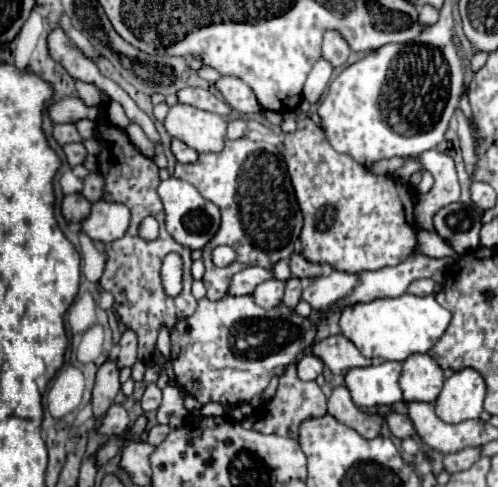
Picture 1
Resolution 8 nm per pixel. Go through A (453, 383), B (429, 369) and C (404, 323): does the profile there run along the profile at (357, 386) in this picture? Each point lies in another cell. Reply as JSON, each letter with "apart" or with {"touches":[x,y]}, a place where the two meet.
{"A":"apart","B":{"touches":[399,385]},"C":{"touches":[389,360]}}

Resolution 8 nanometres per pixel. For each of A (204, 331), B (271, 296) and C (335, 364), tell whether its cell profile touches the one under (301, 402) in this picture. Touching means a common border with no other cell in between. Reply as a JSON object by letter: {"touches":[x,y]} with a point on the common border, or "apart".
{"A":{"touches":[285,367]},"B":"apart","C":"apart"}

